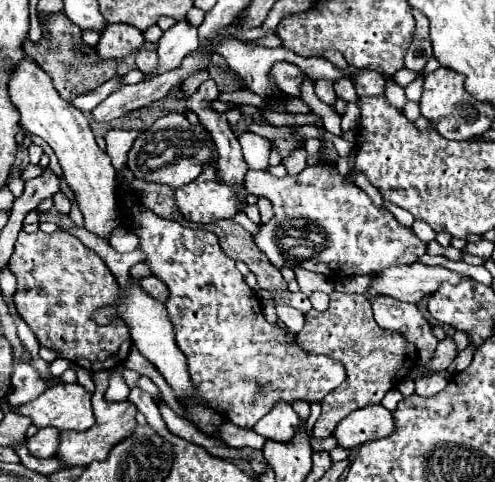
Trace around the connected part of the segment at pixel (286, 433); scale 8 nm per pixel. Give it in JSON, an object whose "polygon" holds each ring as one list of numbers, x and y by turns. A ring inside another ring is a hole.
{"polygon":[[277,402,269,414,265,414,259,422,255,432,277,442,287,442,295,434,299,426,299,416,291,408,291,404]]}

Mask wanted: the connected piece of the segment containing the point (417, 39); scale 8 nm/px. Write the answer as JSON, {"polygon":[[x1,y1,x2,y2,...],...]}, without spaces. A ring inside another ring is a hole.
{"polygon":[[411,8,411,14,417,22,417,28,415,28,413,44,409,46,409,50,405,54,405,68,421,72,423,66,427,64,427,60,433,56,431,40,429,40,429,20,423,12,417,12,415,8]]}

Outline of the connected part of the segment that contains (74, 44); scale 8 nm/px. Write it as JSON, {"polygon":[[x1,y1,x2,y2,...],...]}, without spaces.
{"polygon":[[57,12,53,16,45,16,45,24,41,24,41,32,43,34,39,42,31,42,29,38,25,38,23,52,49,74,55,90,63,100,73,100,75,96,89,92,115,76,117,60,97,60,95,48,83,42,81,28,77,28,65,14]]}

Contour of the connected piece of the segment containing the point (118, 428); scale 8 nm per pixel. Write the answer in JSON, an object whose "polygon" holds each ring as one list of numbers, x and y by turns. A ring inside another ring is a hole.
{"polygon":[[108,371,93,373,93,381,96,390,92,398,92,406,95,417,95,426,85,430,85,432,61,432,61,446,57,450,57,458,65,462,65,466,87,466,93,460,105,460,105,456,111,452,113,446,117,446,121,440,133,436,137,428,137,406,129,400,125,402,105,402,104,393,108,388]]}

